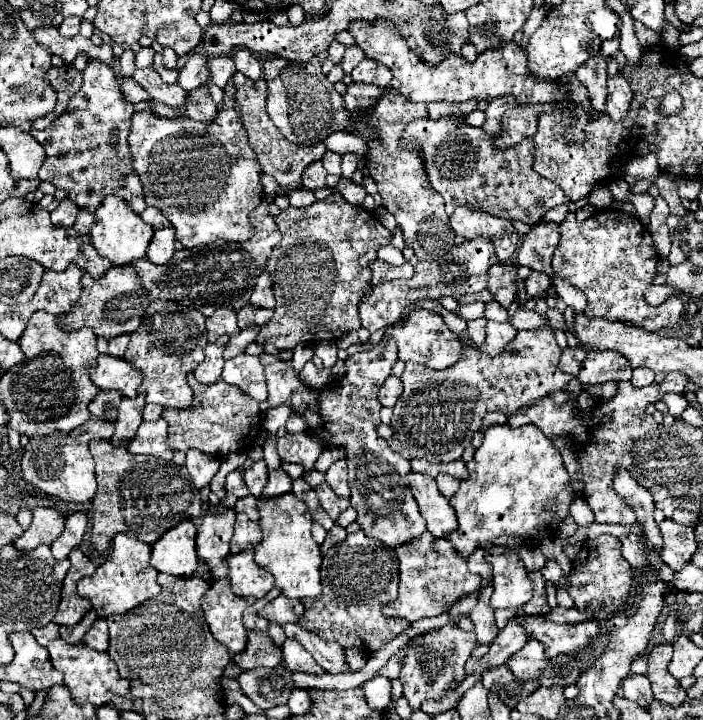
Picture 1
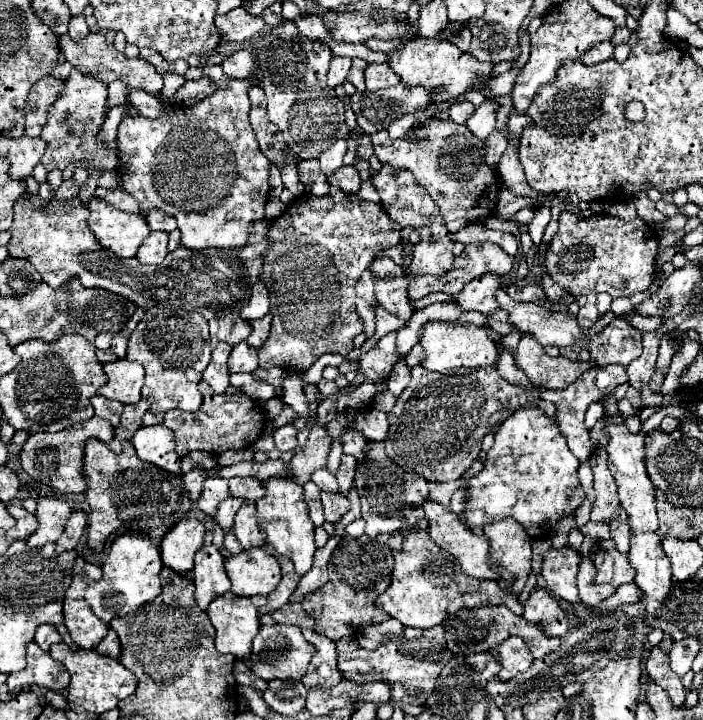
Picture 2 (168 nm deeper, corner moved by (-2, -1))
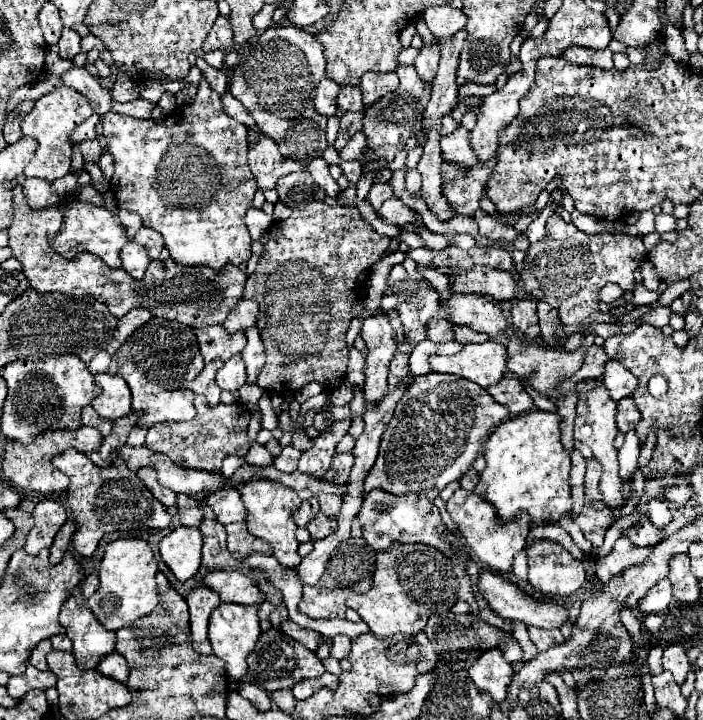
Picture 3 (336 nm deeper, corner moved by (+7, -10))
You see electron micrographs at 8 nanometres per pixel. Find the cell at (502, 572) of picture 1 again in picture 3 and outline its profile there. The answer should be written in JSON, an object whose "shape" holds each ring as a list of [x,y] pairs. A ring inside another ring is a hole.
{"shape":[[[458,488],[450,496],[450,500],[446,502],[446,510],[452,522],[456,524],[458,532],[462,534],[462,538],[466,538],[466,542],[470,544],[472,552],[478,556],[480,562],[486,562],[500,574],[512,572],[514,554],[524,550],[526,536],[530,532],[530,526],[526,526],[526,518],[522,518],[522,522],[508,522],[506,526],[498,526],[498,522],[494,522],[494,508],[486,504],[482,498],[478,498],[478,494],[468,492],[464,488]]]}

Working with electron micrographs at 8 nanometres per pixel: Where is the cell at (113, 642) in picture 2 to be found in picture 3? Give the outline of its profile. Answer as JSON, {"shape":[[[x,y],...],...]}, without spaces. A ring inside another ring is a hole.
{"shape":[[[118,652],[106,654],[106,656],[100,660],[100,664],[98,664],[98,668],[96,668],[96,670],[98,670],[98,672],[102,672],[104,676],[116,678],[118,682],[124,682],[124,684],[126,684],[128,672],[130,672],[130,668],[128,668],[126,660],[124,660]]]}

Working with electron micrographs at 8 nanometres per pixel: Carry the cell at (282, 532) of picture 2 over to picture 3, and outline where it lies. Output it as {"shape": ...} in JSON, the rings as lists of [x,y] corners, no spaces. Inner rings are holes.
{"shape":[[[250,480],[250,482],[242,484],[240,494],[242,494],[242,500],[248,510],[246,522],[248,522],[250,534],[270,542],[274,548],[274,556],[278,558],[280,564],[284,564],[288,568],[298,566],[298,562],[302,560],[298,554],[300,542],[294,536],[296,528],[298,528],[298,526],[294,526],[294,512],[298,510],[298,506],[302,502],[298,498],[298,494],[294,494],[294,490],[290,490],[288,486],[282,486],[280,482],[260,482],[260,480]]]}

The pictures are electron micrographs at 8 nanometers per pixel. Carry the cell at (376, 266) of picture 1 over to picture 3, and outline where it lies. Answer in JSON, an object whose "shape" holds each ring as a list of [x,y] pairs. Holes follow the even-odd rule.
{"shape":[[[378,312],[364,320],[362,324],[362,338],[368,346],[366,356],[366,384],[364,396],[368,402],[380,402],[384,398],[382,390],[386,390],[388,378],[388,364],[398,350],[398,342],[394,338],[394,330],[390,326],[390,318],[384,312]]]}

